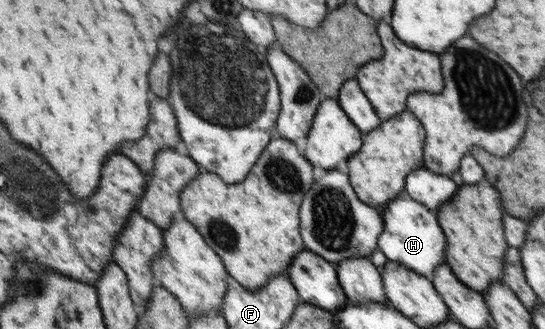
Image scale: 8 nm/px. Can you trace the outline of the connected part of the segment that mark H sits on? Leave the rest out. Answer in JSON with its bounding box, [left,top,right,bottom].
[379,192,447,280]

